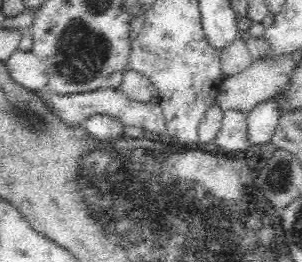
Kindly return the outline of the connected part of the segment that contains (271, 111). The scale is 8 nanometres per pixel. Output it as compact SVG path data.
M273 99L262 101L246 112L247 138L251 145L261 145L270 141L280 117L279 102Z

